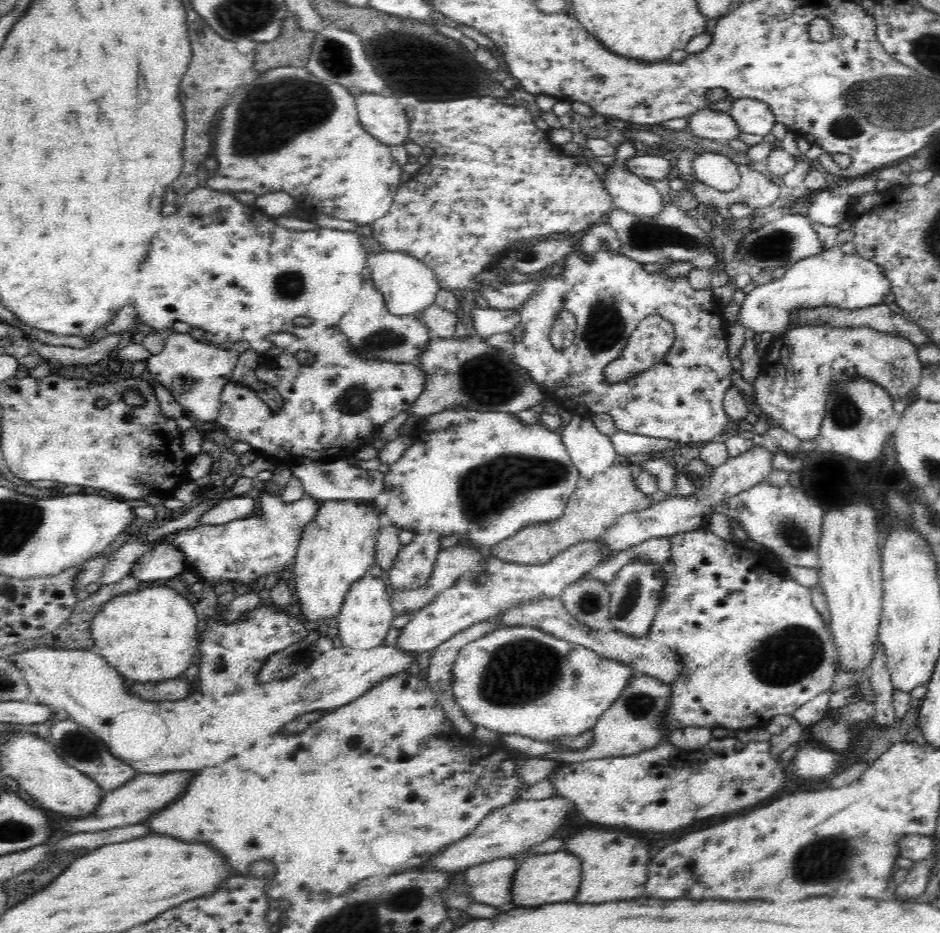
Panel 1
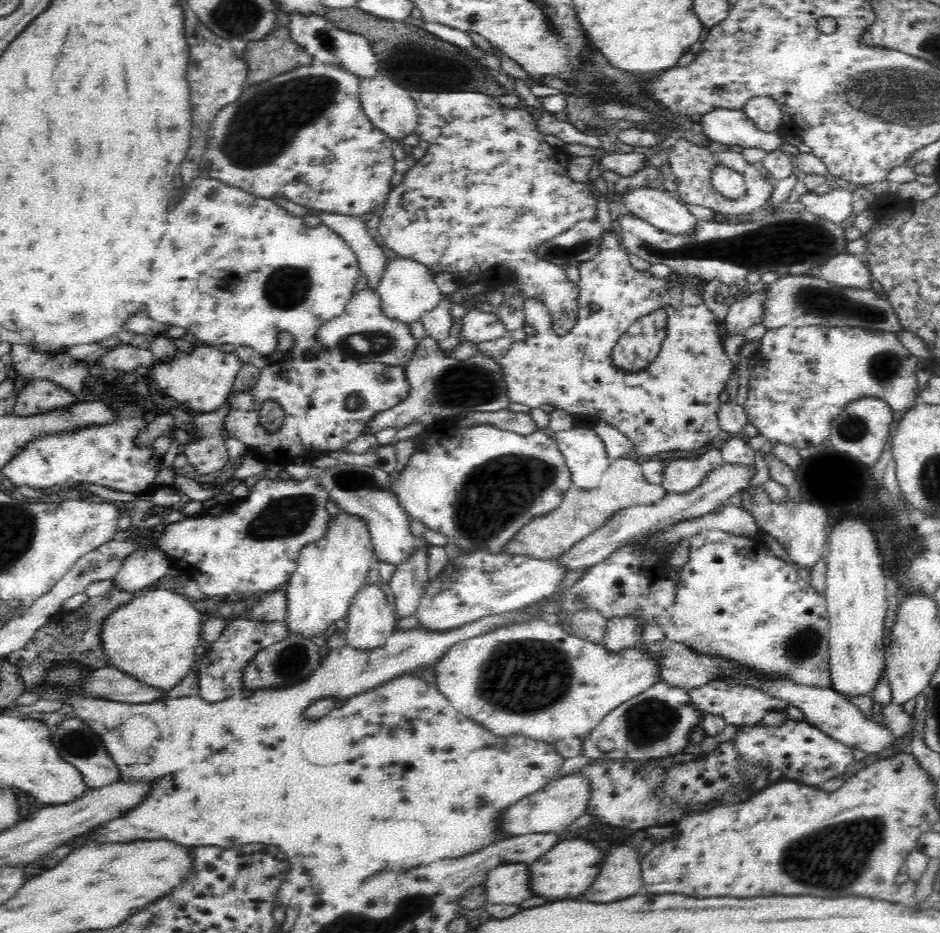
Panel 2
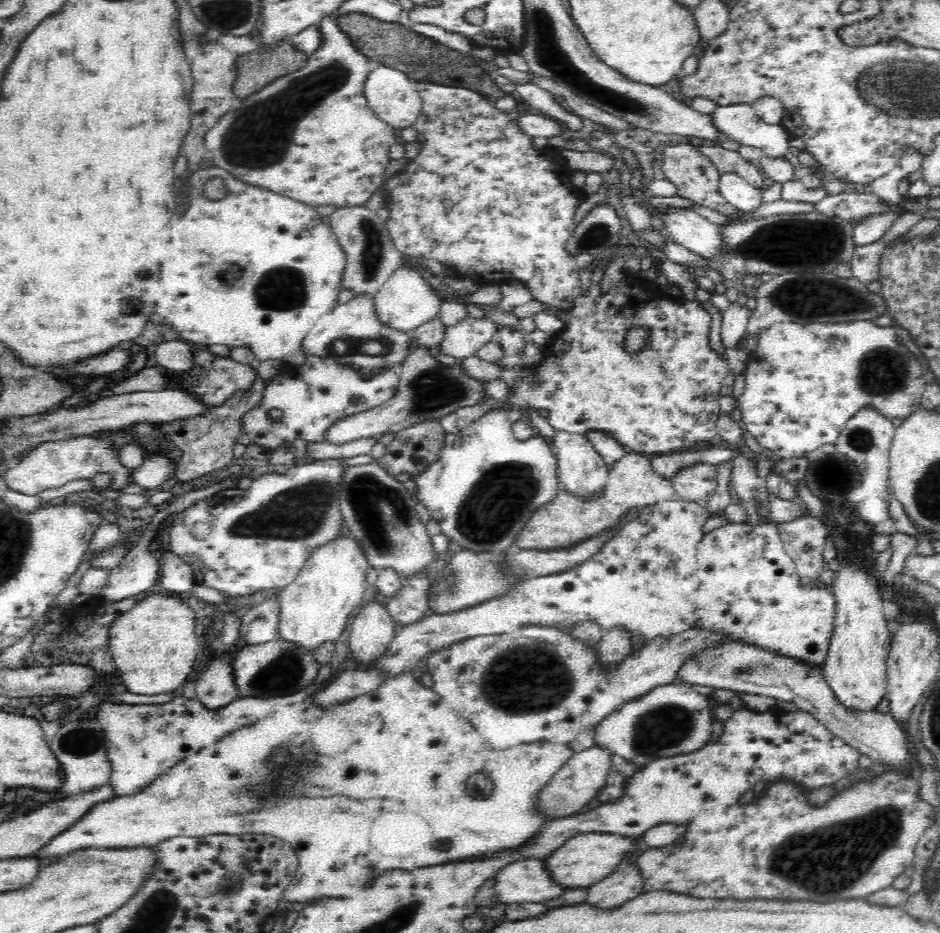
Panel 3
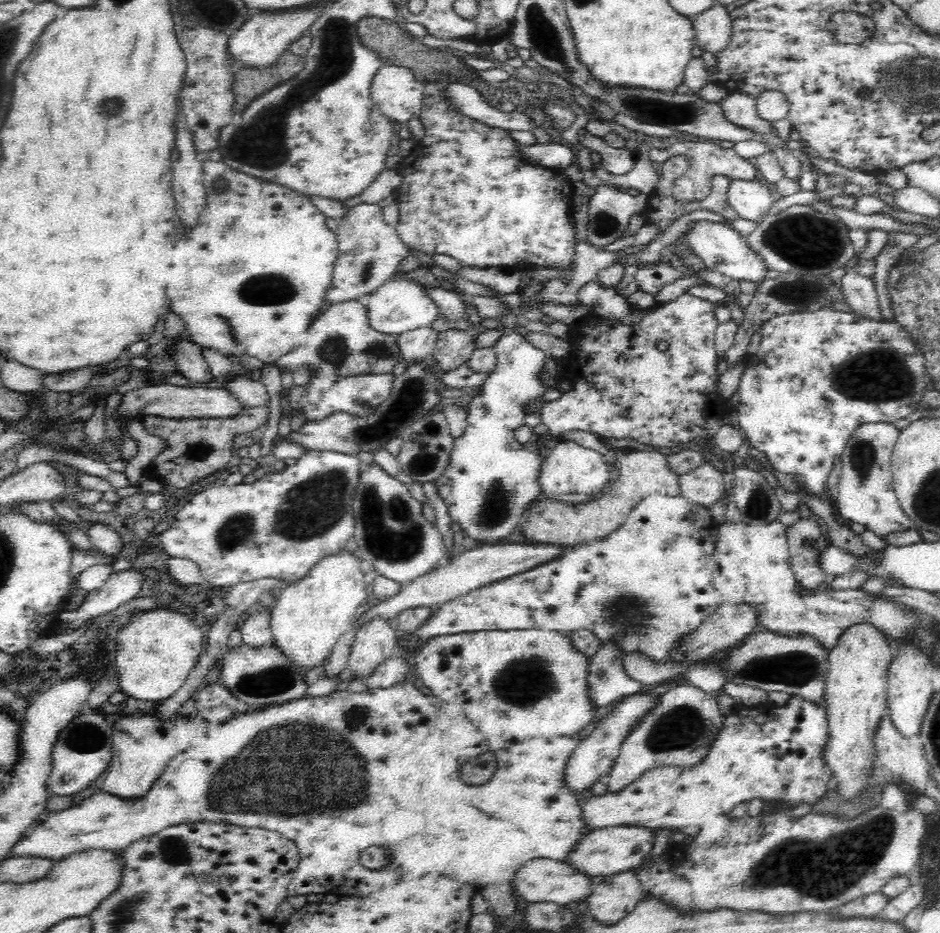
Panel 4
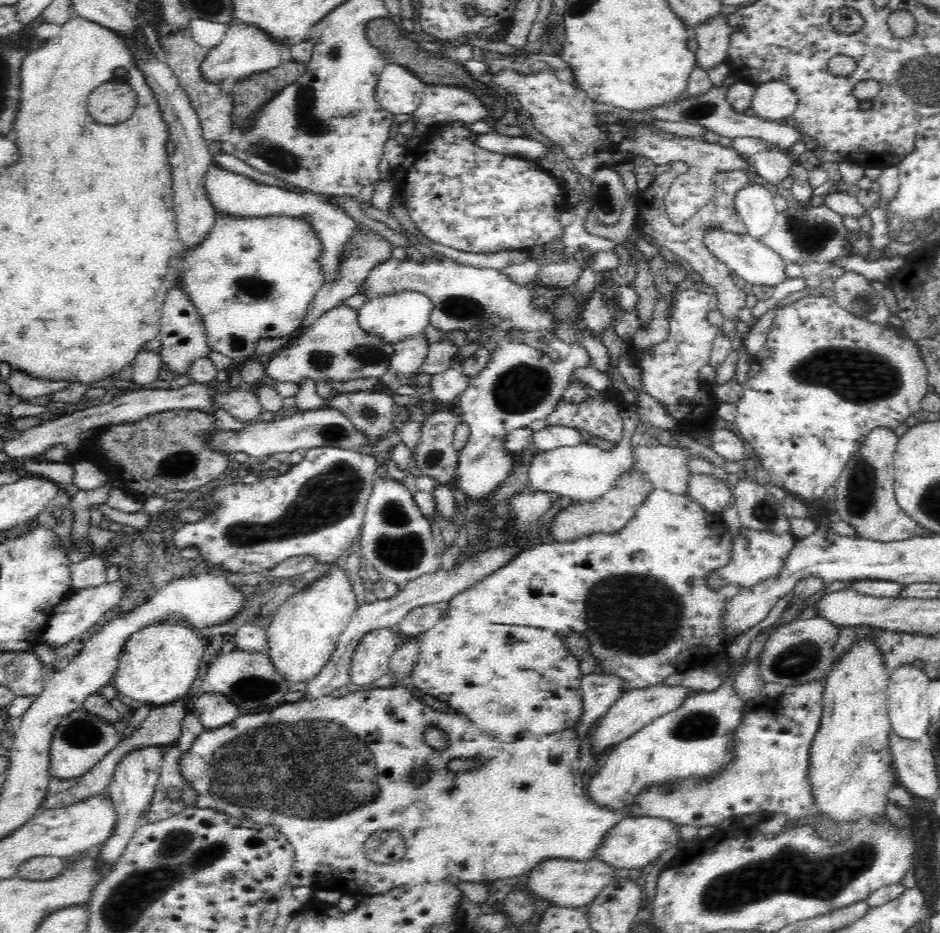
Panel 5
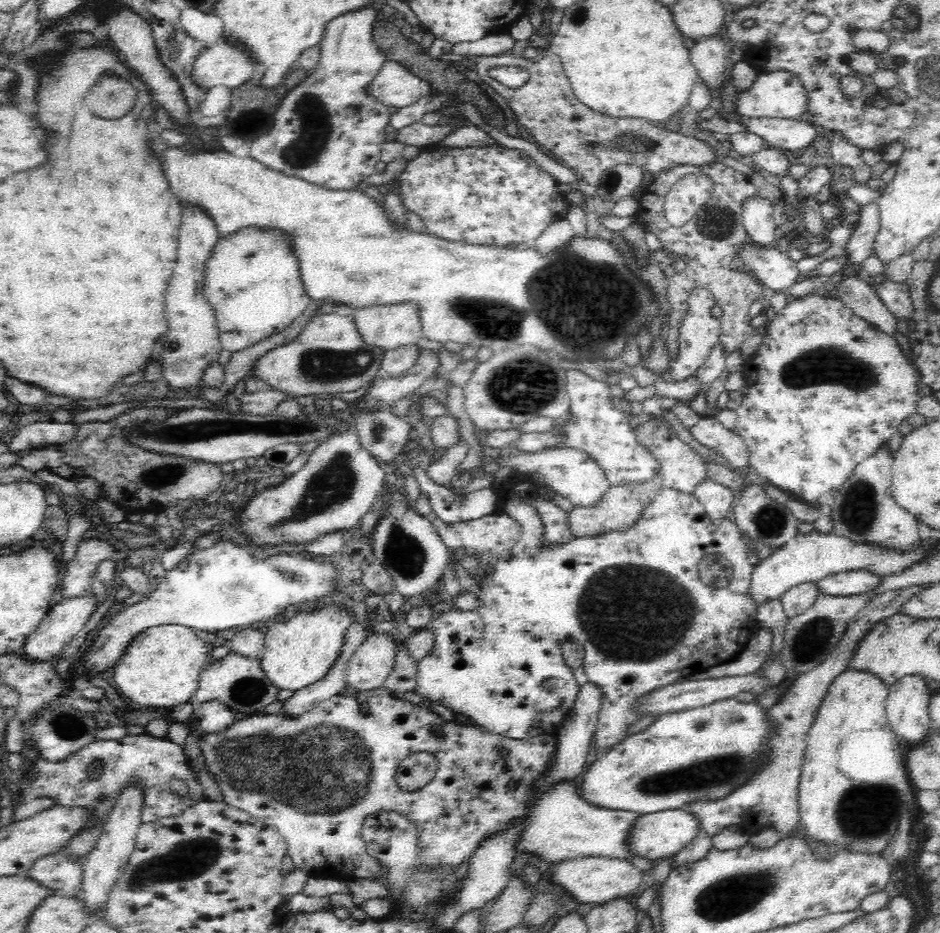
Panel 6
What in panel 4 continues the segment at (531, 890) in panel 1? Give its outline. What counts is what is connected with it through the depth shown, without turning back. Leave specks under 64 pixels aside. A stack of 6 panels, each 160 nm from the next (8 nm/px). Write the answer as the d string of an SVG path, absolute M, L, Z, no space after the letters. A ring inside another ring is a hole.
M620 825L592 829L570 852L568 862L572 867L584 872L590 877L610 876L622 873L632 868L638 868L642 862L649 860L649 852L652 850L654 838L653 829L632 825Z

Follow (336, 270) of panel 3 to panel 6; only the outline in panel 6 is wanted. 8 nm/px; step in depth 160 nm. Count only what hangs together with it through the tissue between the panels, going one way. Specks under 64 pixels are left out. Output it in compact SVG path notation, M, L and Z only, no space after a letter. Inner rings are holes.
M244 228L228 236L221 237L214 246L212 254L206 260L204 274L204 296L214 309L218 334L222 349L236 352L274 333L284 330L290 323L306 310L311 298L304 292L300 282L300 266L298 258L292 256L292 248L286 242L286 236L278 230L260 230L260 228Z

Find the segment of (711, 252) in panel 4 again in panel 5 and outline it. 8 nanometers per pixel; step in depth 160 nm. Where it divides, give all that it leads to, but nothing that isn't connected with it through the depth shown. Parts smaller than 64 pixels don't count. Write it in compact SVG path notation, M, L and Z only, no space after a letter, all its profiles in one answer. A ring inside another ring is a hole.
M710 230L704 236L704 243L716 259L726 263L728 269L747 280L751 285L762 284L775 287L786 280L786 272L784 271L787 266L786 261L778 253L766 247L762 241L748 233L734 234L725 230Z

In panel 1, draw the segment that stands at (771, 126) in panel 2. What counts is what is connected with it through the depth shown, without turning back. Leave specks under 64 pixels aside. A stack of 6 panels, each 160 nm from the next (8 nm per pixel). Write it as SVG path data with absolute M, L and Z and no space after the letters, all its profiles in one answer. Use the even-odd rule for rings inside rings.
M743 98L735 100L728 113L740 127L740 132L746 134L766 136L766 134L770 134L776 122L772 109L758 99Z

